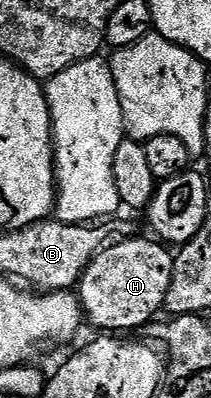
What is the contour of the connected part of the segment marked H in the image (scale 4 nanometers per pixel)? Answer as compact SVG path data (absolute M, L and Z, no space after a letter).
M121 238L118 244L110 243L98 252L96 258L87 266L79 281L79 299L84 319L89 320L97 330L108 330L113 334L121 334L124 328L141 328L154 319L153 316L165 307L167 290L171 286L174 253L164 243L156 239L137 240L138 238Z

